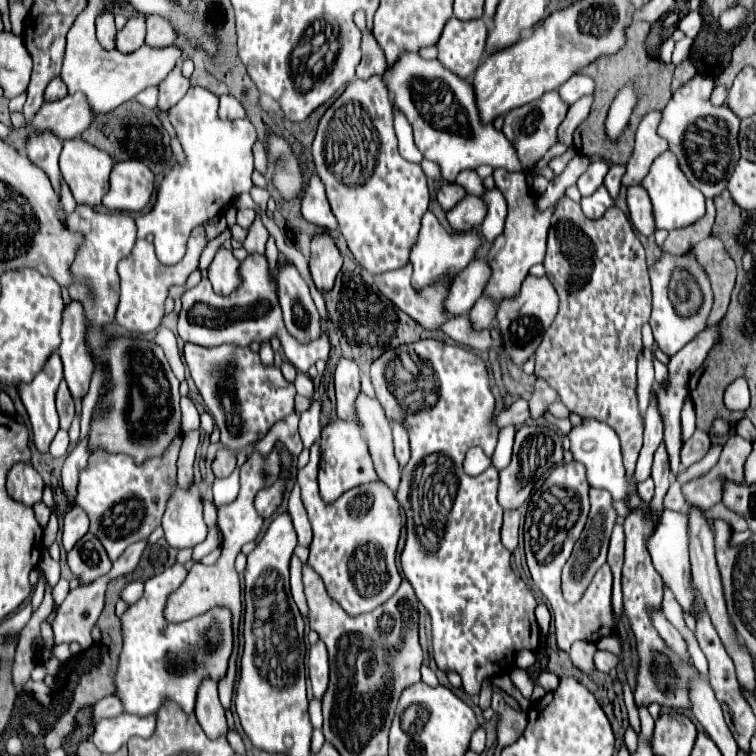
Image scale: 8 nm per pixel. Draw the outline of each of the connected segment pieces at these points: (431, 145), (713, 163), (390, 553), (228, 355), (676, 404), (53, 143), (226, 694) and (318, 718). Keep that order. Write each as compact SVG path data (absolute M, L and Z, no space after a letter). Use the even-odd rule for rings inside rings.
M404 52L396 60L396 66L388 68L382 78L384 78L388 90L394 92L394 104L400 108L400 112L404 112L404 116L408 116L408 120L412 124L414 140L416 140L418 150L422 152L422 156L426 160L432 160L440 166L440 174L442 174L444 182L454 182L458 172L462 172L466 168L476 170L482 164L488 164L492 168L506 168L508 172L522 170L520 160L516 158L516 150L504 138L504 134L498 132L492 124L480 124L472 86L466 80L452 74L450 70L446 70L438 60L424 60L418 54Z
M694 76L690 82L680 86L666 108L662 110L662 120L658 126L658 134L668 140L668 150L678 158L678 166L692 182L694 188L698 188L704 196L714 198L718 196L726 184L728 178L740 160L738 150L738 128L740 118L724 104L724 106L712 106L710 104L710 92L712 92L712 78L706 76Z
M320 440L309 451L309 462L298 470L296 478L302 492L302 504L314 532L308 566L324 580L330 598L356 600L356 614L370 612L384 604L402 582L402 576L396 568L396 546L402 530L400 506L392 490L382 480L356 486L332 504L322 502L317 480Z
M186 344L184 358L192 380L196 382L196 388L220 430L220 444L232 452L240 452L258 442L276 422L294 412L294 384L288 382L274 364L264 366L260 356L248 346L224 344L216 348L204 348Z
M712 326L708 330L702 330L692 342L688 342L680 352L676 352L670 358L670 362L668 362L668 384L654 390L656 402L660 406L660 416L664 418L664 426L666 426L664 428L664 444L666 444L666 452L668 452L668 458L670 458L672 474L678 474L678 468L680 468L680 448L682 448L682 440L680 440L680 410L682 410L682 404L684 404L684 400L688 396L688 378L706 360L708 350L718 340L716 336L718 336L718 326Z
M42 132L30 138L26 152L28 152L28 158L48 174L54 190L60 194L62 176L58 168L58 156L62 152L62 142L54 134Z
M236 662L228 664L228 672L224 678L218 682L218 692L220 692L220 702L224 708L230 708L232 704L232 690L234 690L234 678L236 678Z
M312 698L310 706L308 706L308 714L310 714L310 722L314 728L322 726L322 710L320 710L320 700Z

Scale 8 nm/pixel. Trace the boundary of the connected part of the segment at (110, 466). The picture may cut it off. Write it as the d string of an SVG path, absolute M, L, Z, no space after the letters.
M174 438L172 446L160 458L134 464L128 454L108 454L98 450L90 456L88 466L80 470L76 506L90 518L90 532L106 548L110 560L118 558L130 544L148 538L160 524L166 502L176 490L176 460L182 438Z

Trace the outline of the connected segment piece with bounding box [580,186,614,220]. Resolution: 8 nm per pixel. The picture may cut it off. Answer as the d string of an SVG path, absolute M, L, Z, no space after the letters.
M600 186L592 196L580 200L582 212L584 212L588 218L592 218L592 220L600 218L612 204L614 204L614 200L612 200L612 196L608 194L608 190L606 190L604 186Z

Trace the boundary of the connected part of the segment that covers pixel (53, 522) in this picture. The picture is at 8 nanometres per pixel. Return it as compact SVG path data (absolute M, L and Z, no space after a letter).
M56 510L51 512L51 516L48 524L43 529L43 546L50 546L56 539L56 535L58 532L58 517Z

